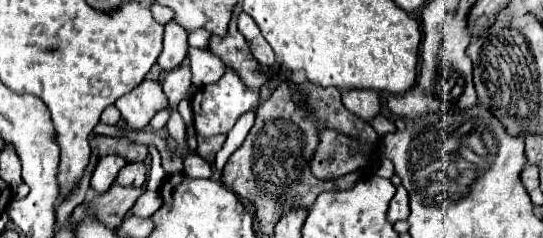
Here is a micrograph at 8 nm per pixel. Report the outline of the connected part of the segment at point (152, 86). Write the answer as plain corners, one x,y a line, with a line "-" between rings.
144,80
138,88
118,98
114,104
122,112
126,124
134,130
148,126
154,114
168,106
166,94
162,94
162,84
156,80

